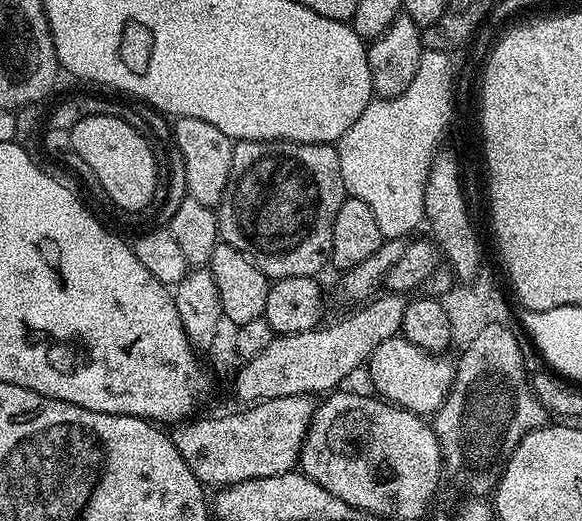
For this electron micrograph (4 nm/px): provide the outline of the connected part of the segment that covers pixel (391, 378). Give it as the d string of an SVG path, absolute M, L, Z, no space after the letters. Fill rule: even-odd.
M403 337L383 341L383 345L373 350L367 364L369 379L374 387L372 390L395 407L402 407L422 417L432 416L443 405L445 395L453 384L455 363L452 358L445 358L449 357L419 349Z

